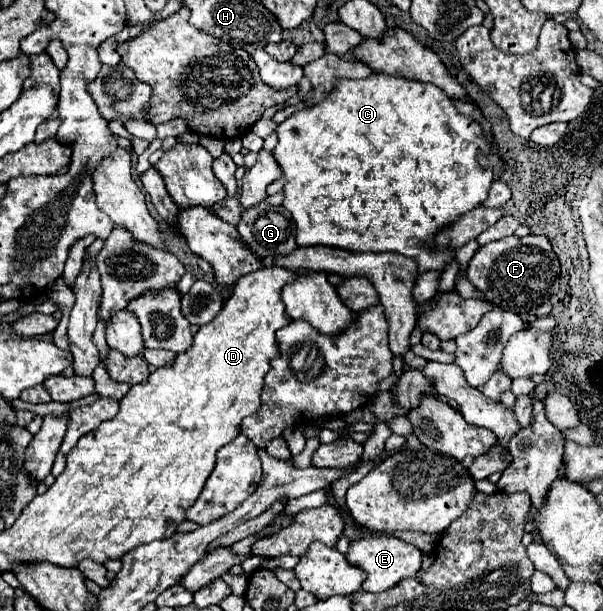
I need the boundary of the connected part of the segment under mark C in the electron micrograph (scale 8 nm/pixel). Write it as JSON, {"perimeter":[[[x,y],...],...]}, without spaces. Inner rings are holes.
{"perimeter":[[[372,73],[366,79],[338,79],[334,89],[324,97],[324,101],[290,115],[286,121],[282,121],[276,127],[276,135],[278,135],[278,145],[274,147],[272,155],[284,173],[284,181],[286,181],[284,183],[284,207],[290,211],[290,215],[296,223],[296,243],[300,247],[332,245],[332,247],[356,249],[356,251],[396,251],[396,253],[402,253],[406,257],[418,259],[420,273],[424,273],[428,269],[442,271],[446,267],[446,263],[454,255],[450,255],[450,253],[446,253],[446,255],[444,253],[428,253],[428,247],[432,245],[434,233],[440,227],[456,221],[456,217],[460,217],[462,213],[478,207],[480,201],[484,201],[484,197],[488,195],[490,183],[494,181],[492,173],[488,173],[486,169],[482,171],[478,161],[476,161],[476,153],[484,147],[484,137],[480,137],[480,125],[476,125],[476,121],[472,121],[468,117],[464,119],[456,111],[456,107],[452,105],[450,97],[442,89],[438,89],[436,85],[412,81],[412,79],[404,79],[404,77]]]}

